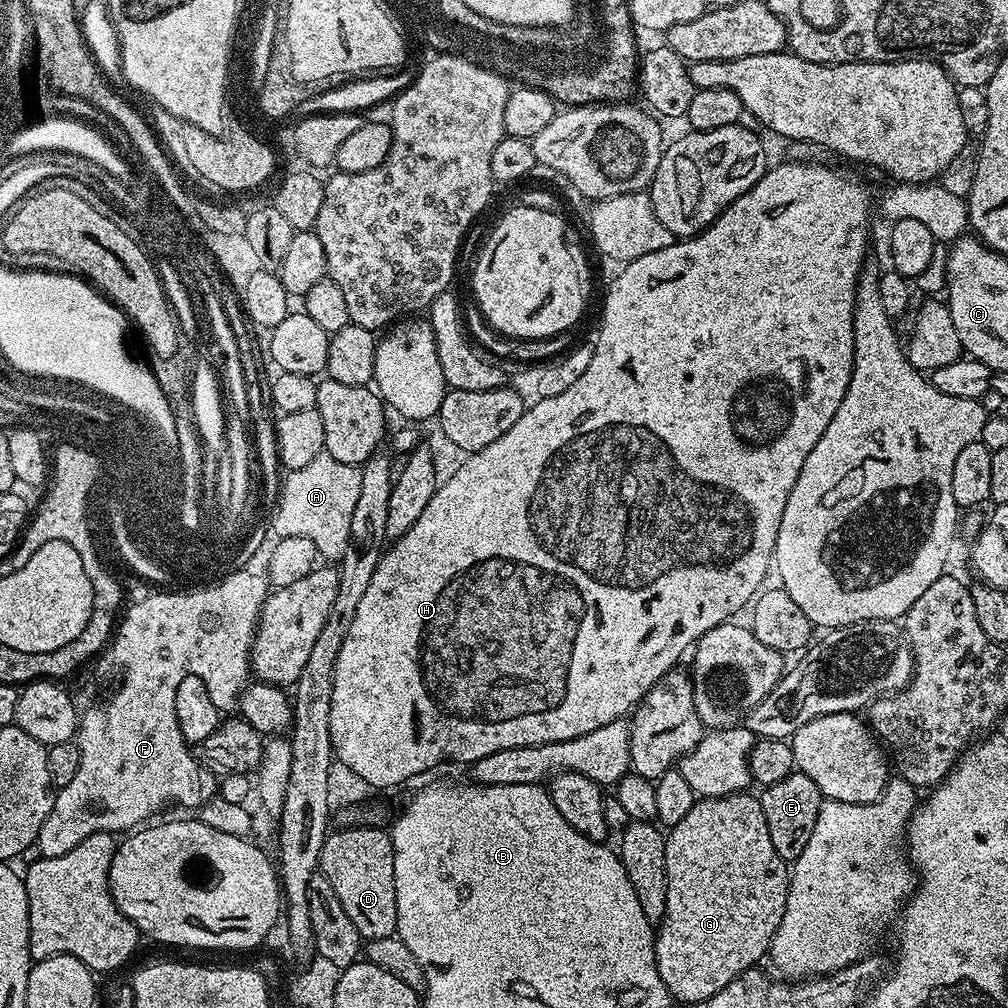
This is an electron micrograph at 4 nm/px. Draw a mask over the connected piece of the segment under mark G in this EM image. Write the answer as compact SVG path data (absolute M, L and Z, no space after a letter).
M747 791L735 792L729 796L706 796L697 799L696 805L682 818L682 822L671 825L667 829L664 845L666 846L666 910L664 919L659 921L654 932L656 941L656 965L658 974L666 986L666 990L672 995L673 1001L690 1006L694 1002L702 1002L722 986L726 986L735 976L740 976L746 969L759 965L760 959L765 959L769 951L774 934L782 922L782 914L786 910L786 898L788 897L789 865L780 857L778 850L774 850L774 842L770 842L770 829L766 826L766 814L762 814L762 806L755 795L748 796Z

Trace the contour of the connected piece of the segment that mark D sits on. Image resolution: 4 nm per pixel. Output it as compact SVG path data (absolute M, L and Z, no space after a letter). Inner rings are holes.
M344 826L339 830L341 832L329 831L328 836L324 839L319 871L323 872L330 886L334 886L334 894L338 894L338 899L346 909L350 922L358 926L360 937L365 941L370 941L395 936L398 906L394 898L394 882L398 879L398 865L394 858L391 835L385 829L383 832L380 826Z

